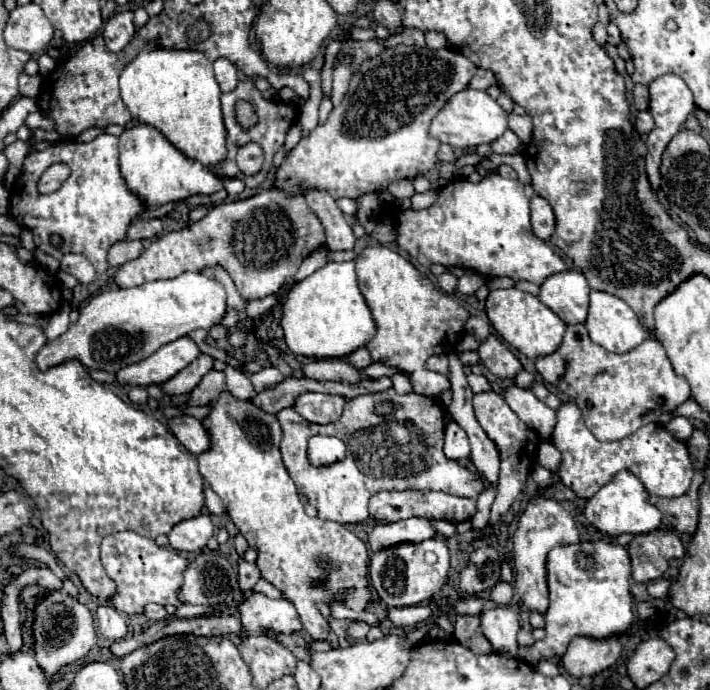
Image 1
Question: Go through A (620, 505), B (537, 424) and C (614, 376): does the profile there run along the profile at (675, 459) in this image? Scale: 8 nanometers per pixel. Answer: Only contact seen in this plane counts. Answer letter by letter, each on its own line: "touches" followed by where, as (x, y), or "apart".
A: touches (615, 476)
B: touches (553, 426)
C: touches (600, 439)

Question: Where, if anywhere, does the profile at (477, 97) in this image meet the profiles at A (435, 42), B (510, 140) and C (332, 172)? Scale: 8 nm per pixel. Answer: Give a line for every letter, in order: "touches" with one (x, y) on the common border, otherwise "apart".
A: apart
B: touches (499, 136)
C: touches (439, 111)

